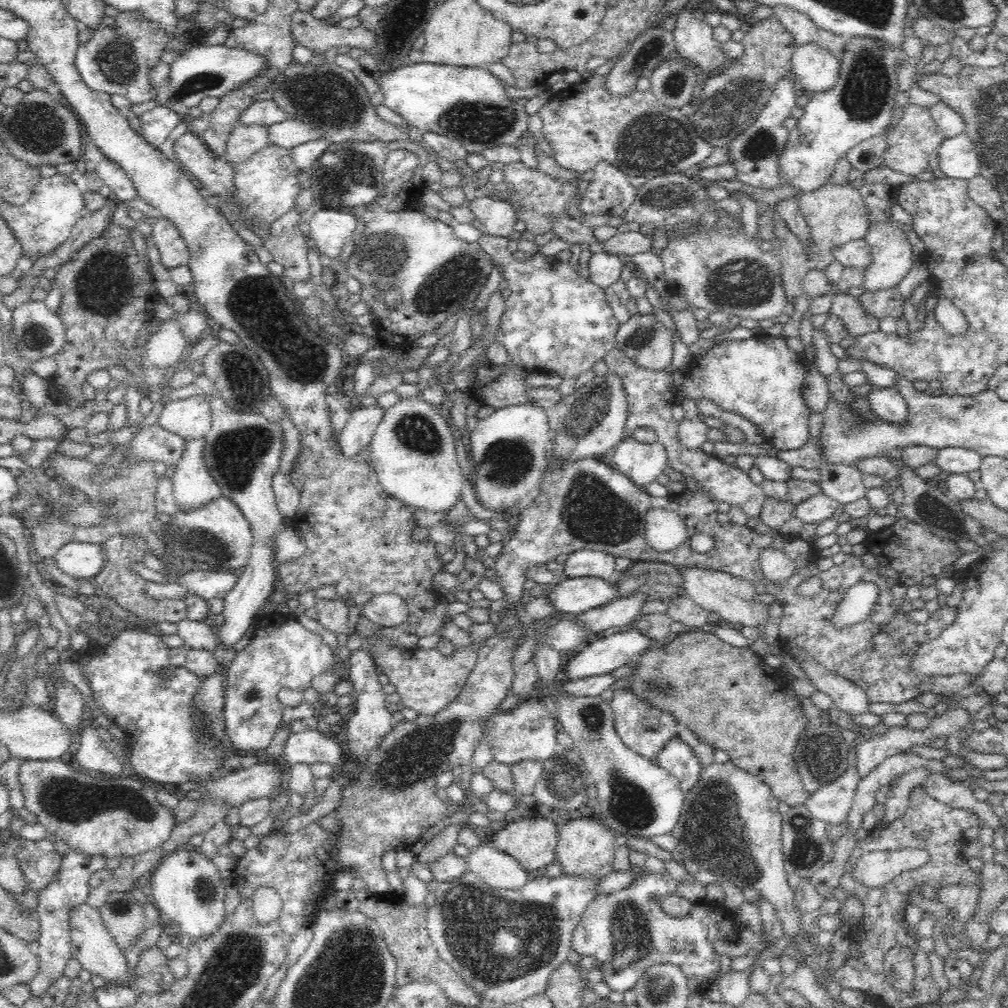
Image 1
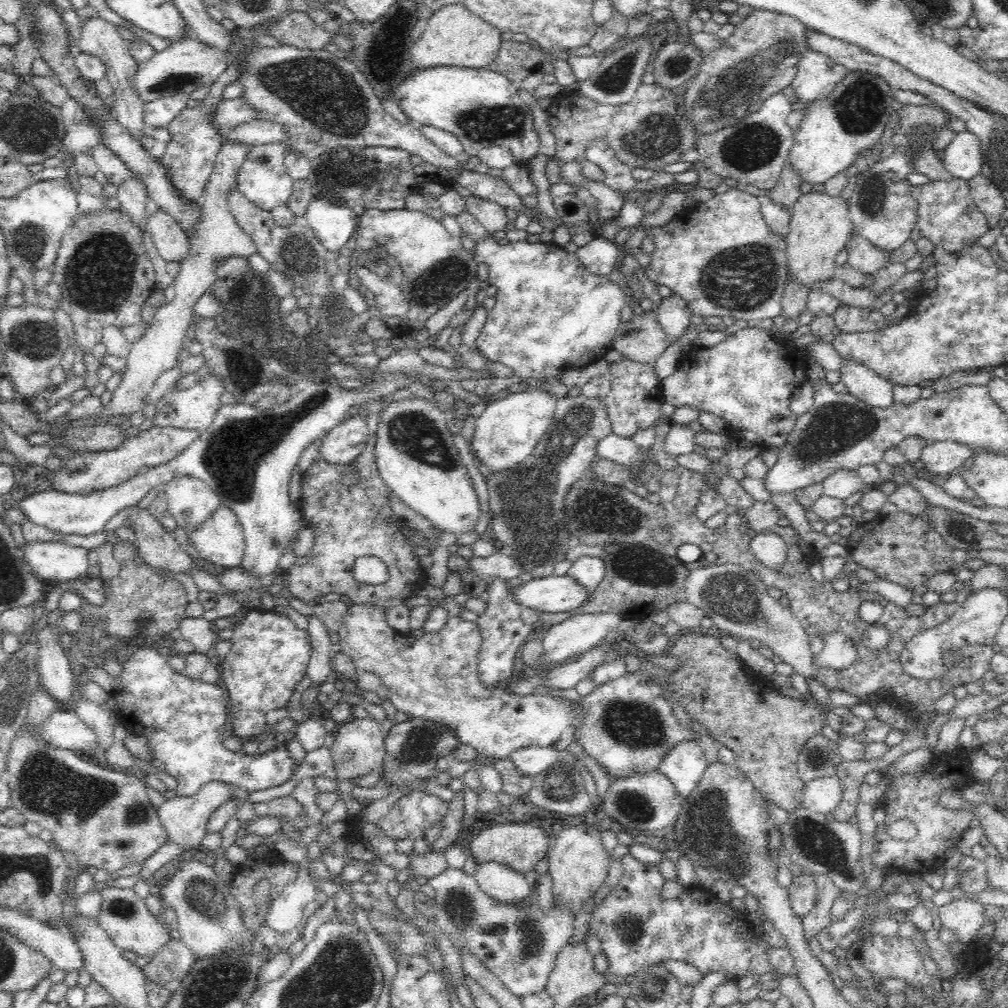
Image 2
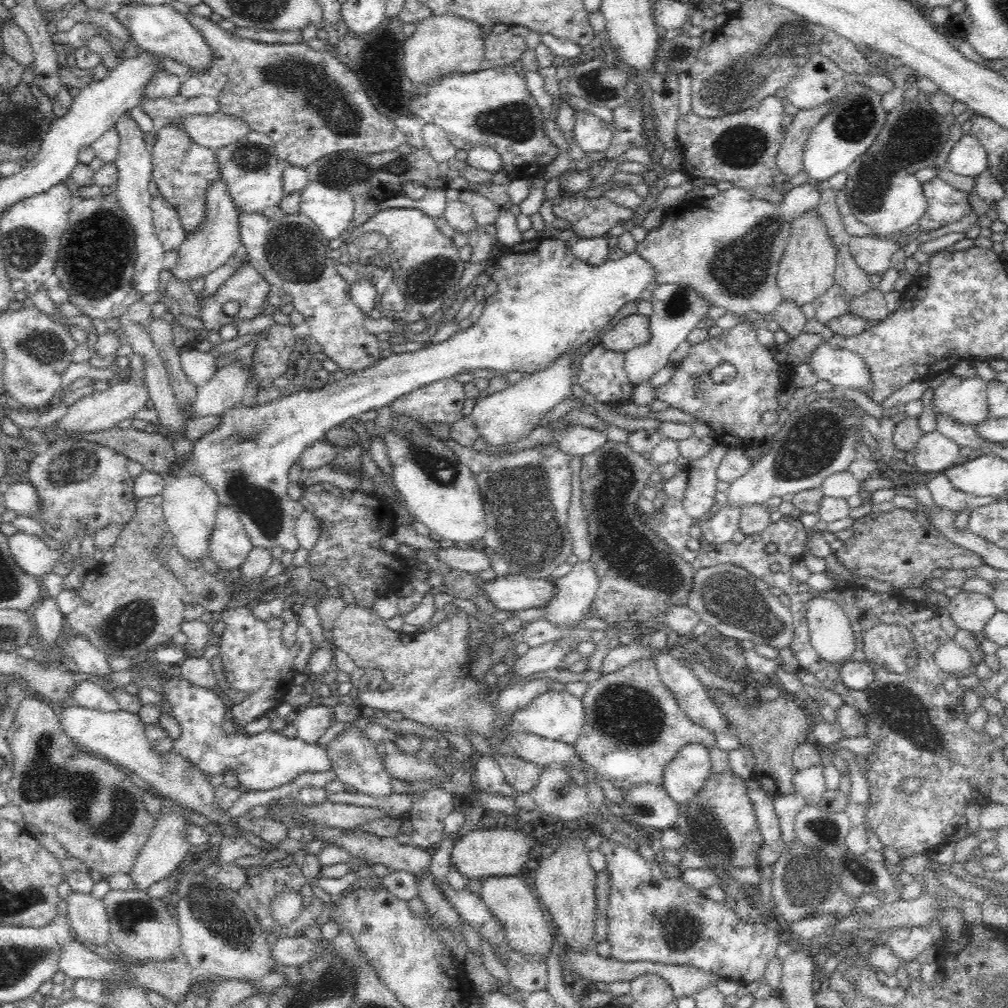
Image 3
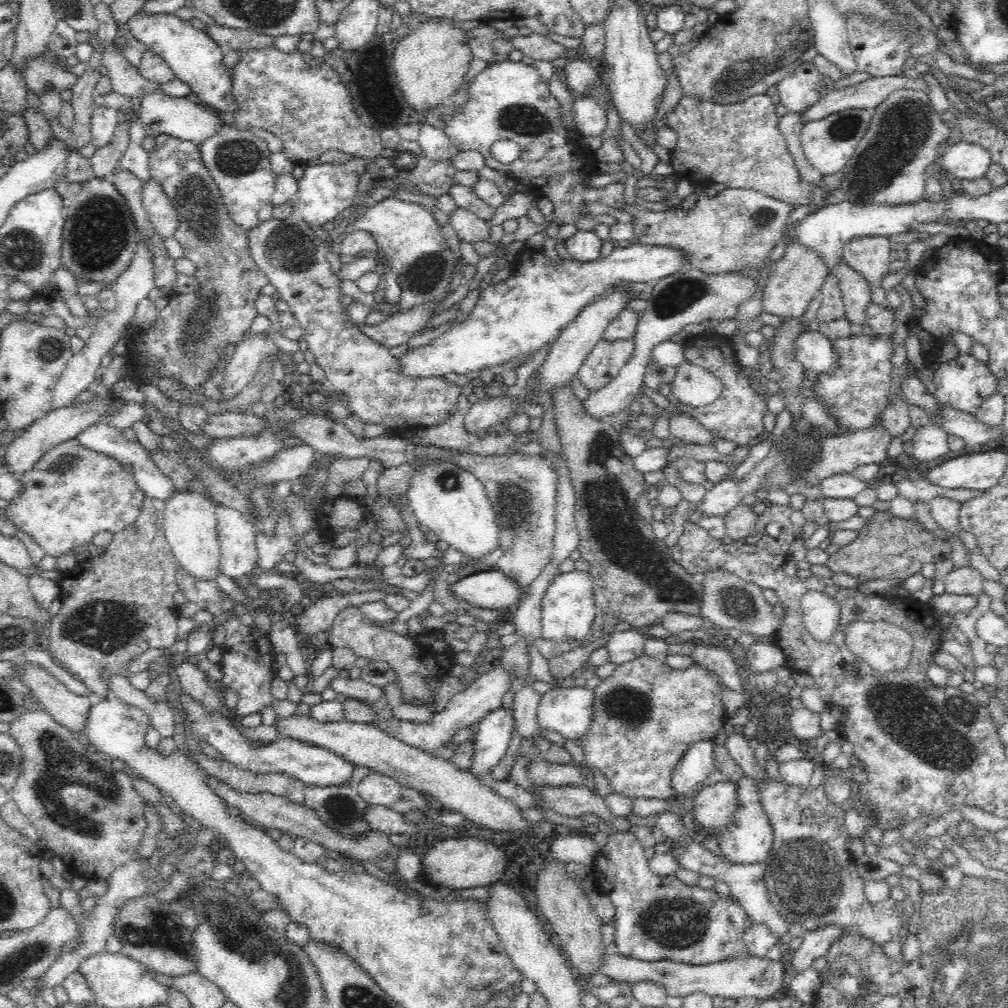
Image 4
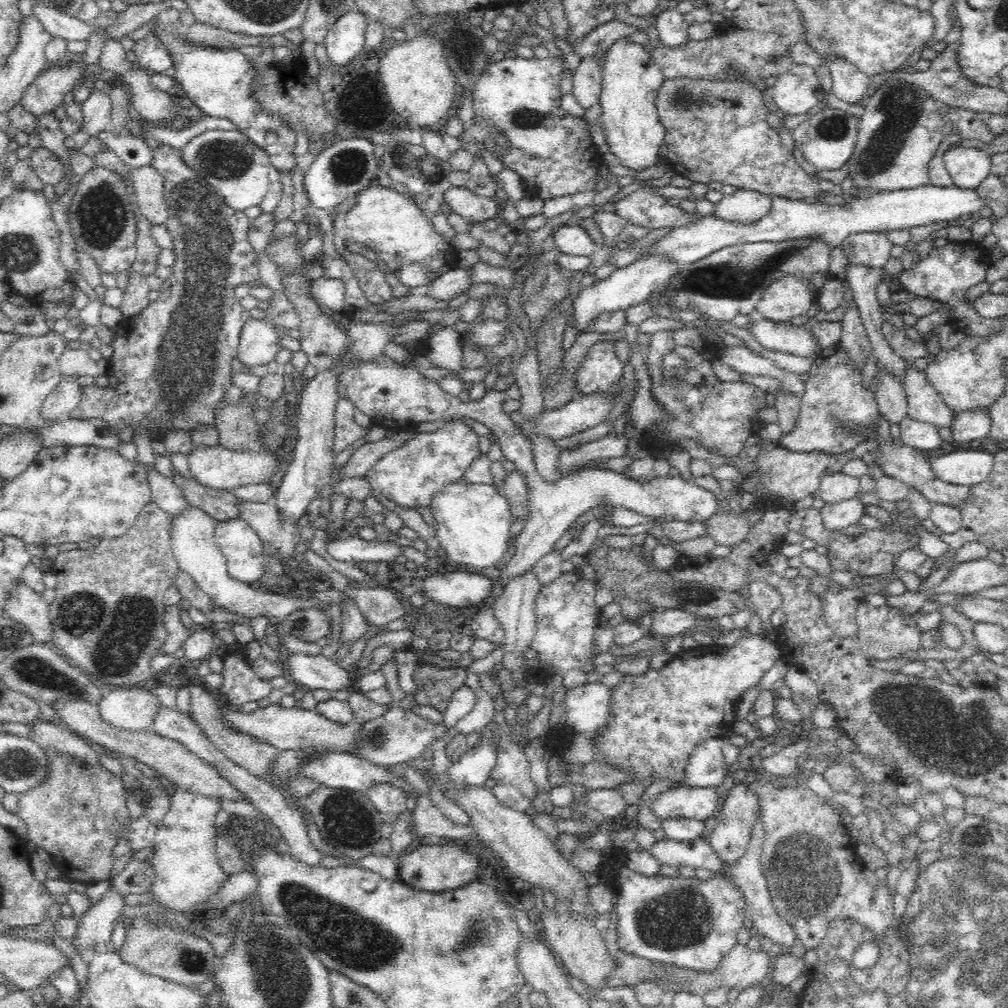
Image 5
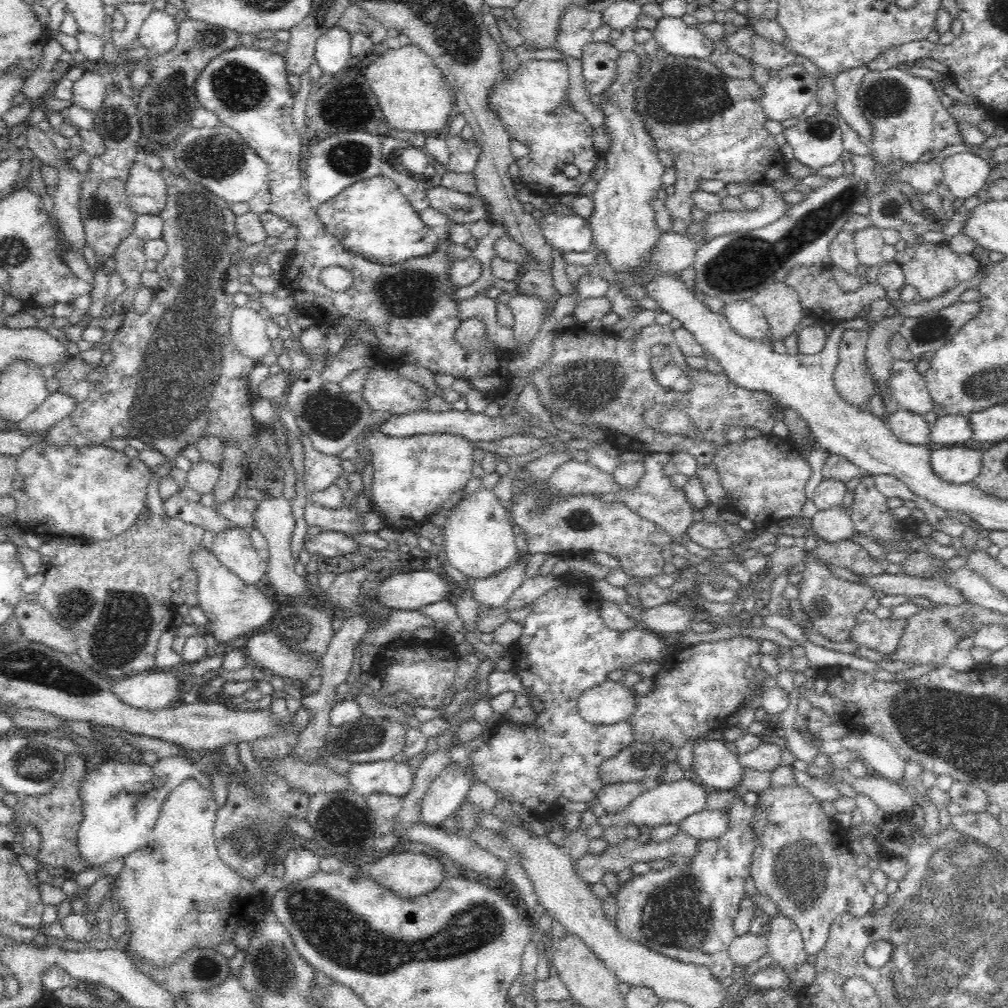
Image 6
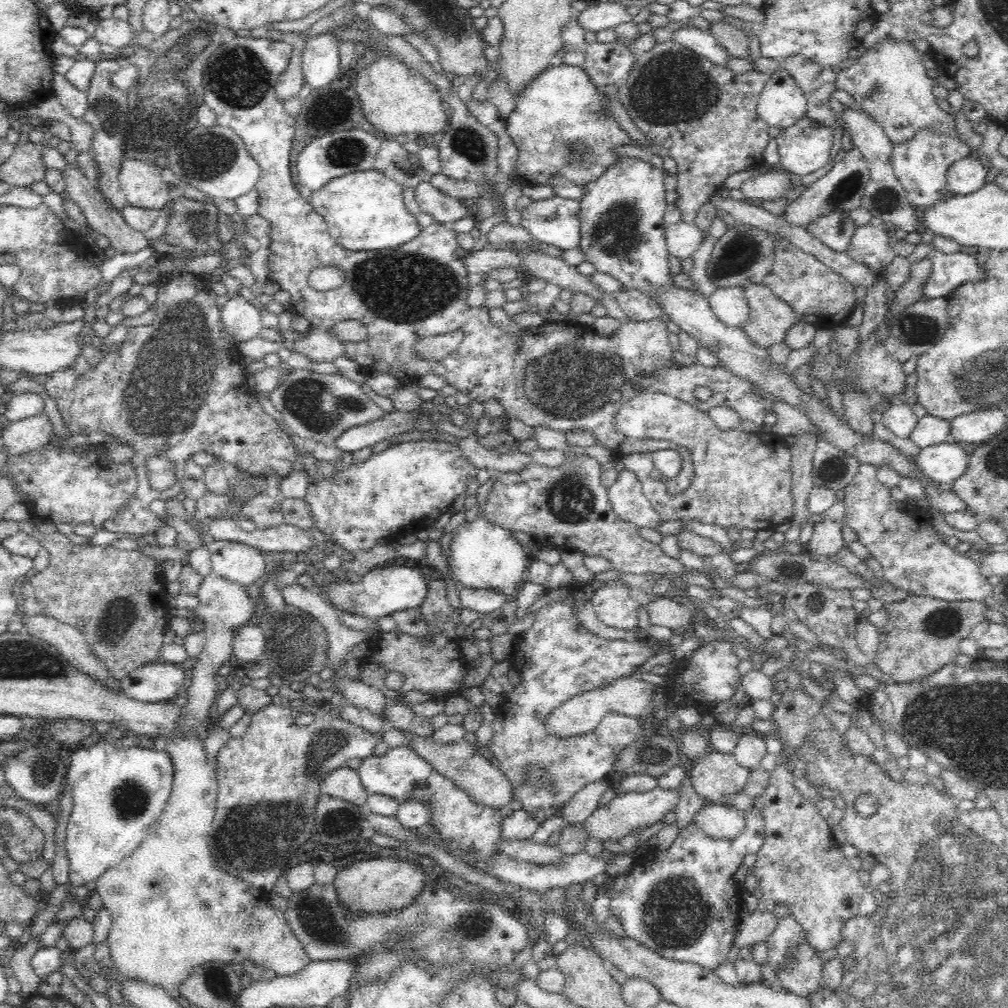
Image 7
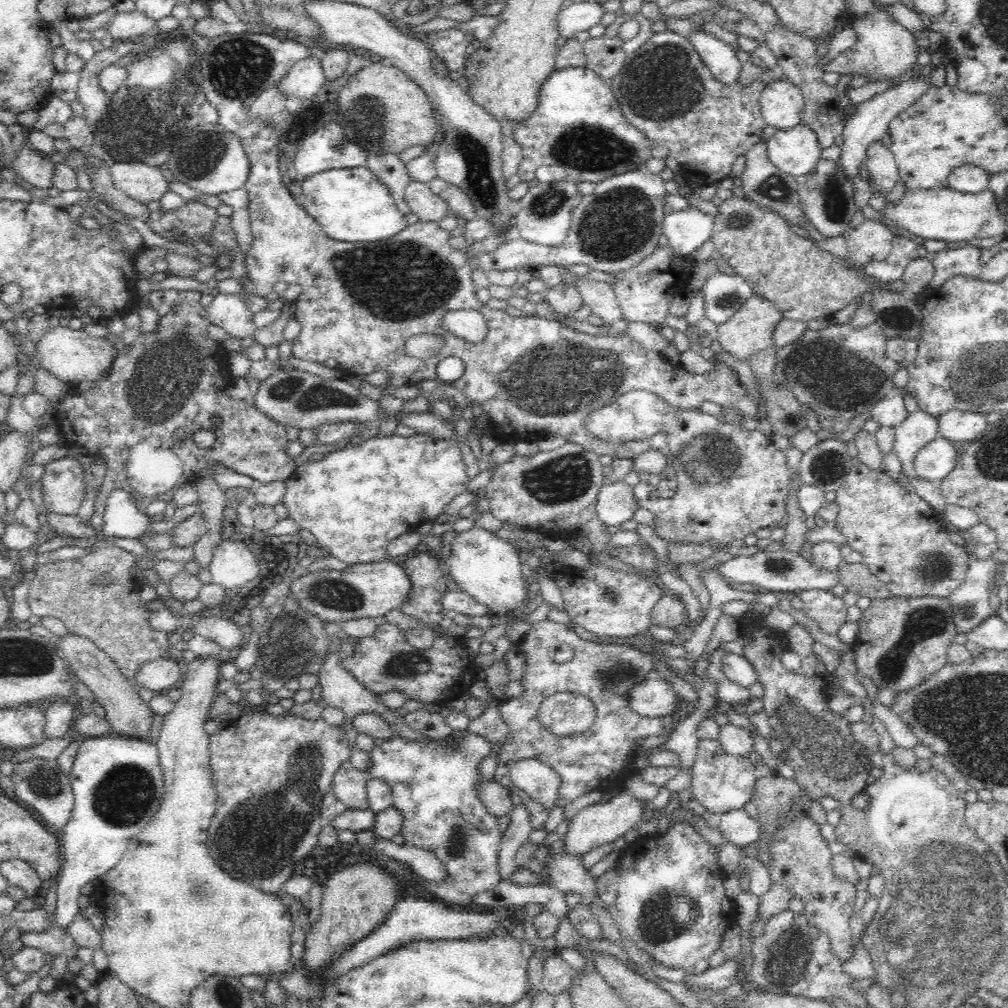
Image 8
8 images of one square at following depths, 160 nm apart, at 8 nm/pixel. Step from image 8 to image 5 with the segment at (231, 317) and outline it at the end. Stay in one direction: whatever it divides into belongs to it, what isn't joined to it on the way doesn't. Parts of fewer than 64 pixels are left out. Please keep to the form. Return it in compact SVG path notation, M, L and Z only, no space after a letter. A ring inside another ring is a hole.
M252 316L241 330L239 347L235 357L236 370L249 370L250 368L256 368L256 366L268 364L275 360L274 356L280 349L281 344L273 323L262 317Z

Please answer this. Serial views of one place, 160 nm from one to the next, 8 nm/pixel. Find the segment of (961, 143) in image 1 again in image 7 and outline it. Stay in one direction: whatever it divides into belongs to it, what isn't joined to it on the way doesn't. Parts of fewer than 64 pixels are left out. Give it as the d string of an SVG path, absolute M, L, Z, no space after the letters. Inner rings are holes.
M966 156L957 162L946 174L946 188L958 196L972 194L984 187L988 169L976 158Z

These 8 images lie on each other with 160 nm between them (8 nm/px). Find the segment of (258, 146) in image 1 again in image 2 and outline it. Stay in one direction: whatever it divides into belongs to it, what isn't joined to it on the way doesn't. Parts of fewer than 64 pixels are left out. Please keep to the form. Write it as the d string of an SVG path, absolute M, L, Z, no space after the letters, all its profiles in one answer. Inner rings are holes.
M236 140L223 142L212 176L208 178L202 196L196 200L202 207L201 221L197 224L196 234L189 240L188 256L179 263L181 269L170 288L170 299L165 305L157 308L141 339L132 345L126 360L124 378L113 393L111 402L108 406L102 405L94 418L102 418L110 414L112 416L133 415L138 410L143 410L142 401L147 400L147 394L151 392L154 382L161 376L161 373L180 365L181 360L178 359L178 355L184 349L183 340L186 335L189 335L187 332L193 322L194 305L216 280L214 264L229 257L248 258L258 254L256 243L238 227L226 203L226 192L235 186L238 172L248 160L252 148L254 148L252 145Z

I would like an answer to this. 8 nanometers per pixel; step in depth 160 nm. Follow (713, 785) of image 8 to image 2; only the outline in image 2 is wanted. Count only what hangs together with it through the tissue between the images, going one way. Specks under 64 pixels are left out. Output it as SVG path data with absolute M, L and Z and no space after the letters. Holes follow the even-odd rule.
M686 740L666 752L658 770L674 783L677 793L686 798L698 786L708 765L702 747L696 741Z

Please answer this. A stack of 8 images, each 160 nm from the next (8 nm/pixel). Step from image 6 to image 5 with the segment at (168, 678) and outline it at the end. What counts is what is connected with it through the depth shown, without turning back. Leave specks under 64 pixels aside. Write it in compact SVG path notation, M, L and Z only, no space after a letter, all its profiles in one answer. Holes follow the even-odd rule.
M142 689L106 692L97 702L102 720L119 732L153 731L159 699Z

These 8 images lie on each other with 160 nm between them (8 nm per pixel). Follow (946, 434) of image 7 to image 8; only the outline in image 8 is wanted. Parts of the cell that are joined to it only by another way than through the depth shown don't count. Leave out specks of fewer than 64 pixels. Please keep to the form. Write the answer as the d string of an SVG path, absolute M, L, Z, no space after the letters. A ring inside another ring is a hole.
M922 409L910 413L906 420L895 428L895 454L903 466L902 481L914 482L917 476L914 468L915 454L929 442L941 436L938 419Z

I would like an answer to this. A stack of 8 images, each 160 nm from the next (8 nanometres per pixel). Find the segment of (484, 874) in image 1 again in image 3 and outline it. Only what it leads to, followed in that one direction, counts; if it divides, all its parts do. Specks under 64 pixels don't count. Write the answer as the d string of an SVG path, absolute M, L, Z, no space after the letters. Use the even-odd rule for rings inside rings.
M518 876L489 877L480 880L481 899L491 913L505 926L509 943L516 950L526 954L542 954L547 957L552 946L550 943L551 925L549 915L539 902L534 888L528 888Z

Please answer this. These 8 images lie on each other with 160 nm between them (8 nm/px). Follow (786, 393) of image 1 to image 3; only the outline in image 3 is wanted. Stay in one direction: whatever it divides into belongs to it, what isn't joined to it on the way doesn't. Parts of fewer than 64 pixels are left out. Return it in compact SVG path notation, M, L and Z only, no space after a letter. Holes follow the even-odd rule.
M744 317L733 328L721 330L717 337L710 336L707 341L691 345L686 358L675 365L672 380L657 388L656 395L662 402L704 420L714 430L715 442L728 448L755 448L782 428L779 421L772 428L766 428L762 422L766 410L782 407L778 395L784 392L789 379L780 378L780 372L776 372L776 358L758 341L759 327L760 324ZM725 362L736 368L736 378L728 384L716 384L710 372Z

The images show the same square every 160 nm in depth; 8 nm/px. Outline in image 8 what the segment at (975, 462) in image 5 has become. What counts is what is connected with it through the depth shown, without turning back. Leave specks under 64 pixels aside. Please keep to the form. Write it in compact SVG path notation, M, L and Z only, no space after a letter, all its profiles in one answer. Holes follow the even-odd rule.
M940 436L915 454L914 468L918 478L940 484L954 470L958 459L953 443Z

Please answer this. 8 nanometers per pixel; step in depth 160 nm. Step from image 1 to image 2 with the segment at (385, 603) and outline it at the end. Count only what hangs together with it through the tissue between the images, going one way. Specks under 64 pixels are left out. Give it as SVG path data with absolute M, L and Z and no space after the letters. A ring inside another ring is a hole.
M352 604L348 610L346 620L344 622L344 626L340 628L338 634L340 635L339 645L342 647L341 652L350 656L350 659L354 661L354 665L356 668L360 669L360 671L368 672L370 674L376 674L381 678L381 684L386 686L387 690L390 692L390 700L392 700L392 704L396 707L397 711L406 713L409 718L420 718L424 720L430 720L436 723L444 723L444 725L448 725L448 727L452 727L454 731L456 731L456 735L458 735L458 739L463 742L463 744L468 744L468 746L472 746L472 748L476 749L478 754L482 754L484 757L488 757L490 759L509 759L510 755L521 748L526 747L540 747L540 748L552 748L558 751L563 751L568 748L568 744L575 737L575 713L574 707L572 705L564 705L558 697L554 697L551 695L518 695L518 693L509 691L506 686L498 686L496 688L486 688L480 681L478 680L478 654L480 652L480 648L482 646L482 631L480 631L480 627L478 627L477 623L467 622L462 617L450 617L448 620L448 624L446 624L446 628L444 630L440 630L440 632L432 632L432 633L424 633L424 636L417 639L412 639L411 637L405 636L400 632L394 631L388 625L388 609L384 609L384 607L378 607L378 605L356 605Z

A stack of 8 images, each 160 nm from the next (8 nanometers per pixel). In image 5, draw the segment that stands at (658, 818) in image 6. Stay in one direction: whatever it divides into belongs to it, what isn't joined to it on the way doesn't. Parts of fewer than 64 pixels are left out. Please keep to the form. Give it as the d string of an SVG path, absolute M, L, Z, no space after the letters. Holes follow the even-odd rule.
M678 786L661 792L651 801L657 818L693 818L704 822L713 817L718 806L718 792L714 786L690 788Z

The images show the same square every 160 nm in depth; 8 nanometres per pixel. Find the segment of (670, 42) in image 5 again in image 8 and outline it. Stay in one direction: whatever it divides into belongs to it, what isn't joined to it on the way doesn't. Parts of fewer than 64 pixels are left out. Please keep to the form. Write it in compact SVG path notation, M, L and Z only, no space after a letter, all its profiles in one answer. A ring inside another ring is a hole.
M703 30L692 32L687 38L716 80L724 84L737 82L742 63L730 45Z

